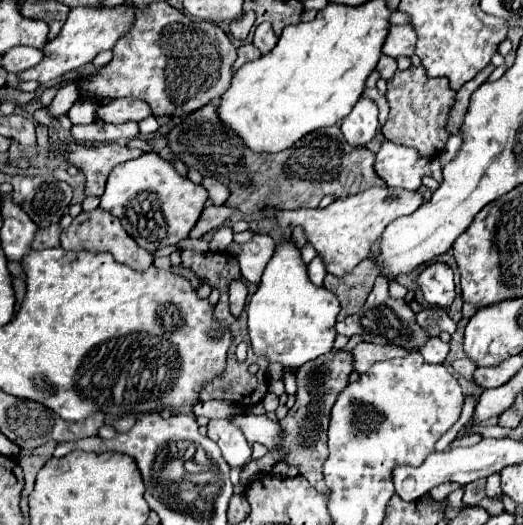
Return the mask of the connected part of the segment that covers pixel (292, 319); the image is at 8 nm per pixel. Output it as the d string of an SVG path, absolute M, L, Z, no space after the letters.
M283 242L275 248L271 262L267 264L261 284L253 294L247 316L249 316L249 338L255 354L263 354L269 362L279 362L287 368L299 368L327 352L335 342L335 316L339 312L337 298L317 288L305 276L305 264L299 258L295 244Z

